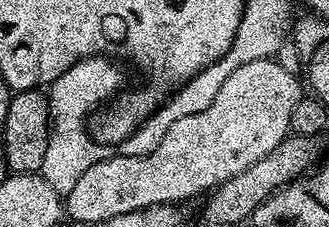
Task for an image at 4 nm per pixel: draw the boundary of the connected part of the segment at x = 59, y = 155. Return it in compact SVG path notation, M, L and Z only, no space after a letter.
M102 54L84 58L80 62L73 64L68 70L64 70L64 74L60 74L60 78L56 78L54 83L49 85L48 107L52 127L49 129L46 138L44 162L42 163L40 175L60 194L73 193L76 182L80 182L84 170L88 170L100 158L100 152L98 152L100 151L99 145L92 139L91 133L88 131L88 124L86 128L86 119L89 118L90 111L94 107L97 109L99 106L113 101L119 95L120 89L118 87L122 84L122 72L110 60L113 59L107 58Z

